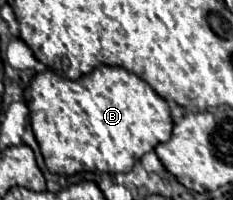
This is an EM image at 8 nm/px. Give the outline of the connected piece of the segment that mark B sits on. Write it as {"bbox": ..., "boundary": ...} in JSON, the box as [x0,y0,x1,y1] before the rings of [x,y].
{"bbox":[25,65,173,175],"boundary":[[[101,65],[83,81],[65,79],[53,71],[37,73],[25,89],[31,127],[41,147],[45,165],[55,175],[83,171],[125,173],[159,143],[167,143],[173,117],[167,101],[149,83],[123,67]]]}

